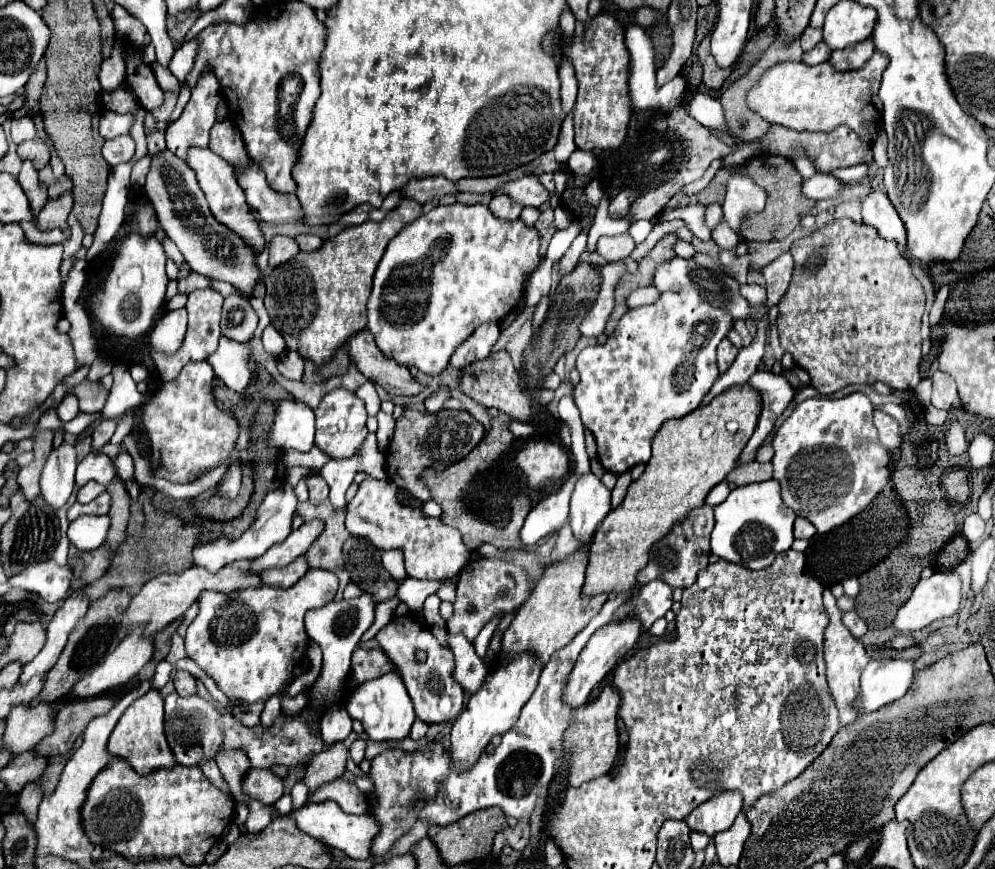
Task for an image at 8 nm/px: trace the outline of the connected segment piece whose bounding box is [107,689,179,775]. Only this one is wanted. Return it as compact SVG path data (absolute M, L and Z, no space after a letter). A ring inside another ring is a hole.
M151 689L149 693L145 693L139 701L135 701L125 715L119 719L119 723L115 725L109 741L107 741L107 751L111 751L111 755L125 759L139 775L147 775L155 769L173 769L179 763L175 761L175 755L165 739L165 731L163 731L163 699L159 695L159 691Z

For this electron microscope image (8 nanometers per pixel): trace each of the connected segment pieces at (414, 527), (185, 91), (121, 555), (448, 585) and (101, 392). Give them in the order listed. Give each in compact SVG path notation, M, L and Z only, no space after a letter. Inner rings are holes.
M367 477L357 495L347 503L347 529L355 537L369 539L381 551L385 549L403 549L405 569L409 577L415 579L451 579L455 577L469 561L471 551L463 545L461 535L455 527L447 527L441 519L423 517L419 509L401 505L395 497L395 483L377 481Z
M184 84L184 86L182 86L180 94L178 96L177 104L169 119L169 125L171 125L171 123L173 123L173 121L176 121L180 117L185 105L188 103L188 101L190 99L190 96L191 96L191 89L186 84Z
M145 493L139 495L137 501L131 503L131 519L127 527L127 537L121 545L121 551L117 553L111 569L101 577L99 581L87 585L87 599L89 603L101 599L107 591L127 591L129 595L135 595L143 583L149 579L163 575L163 573L179 573L191 567L191 551L197 543L199 527L195 525L183 525L177 517L165 517L157 515L149 497Z
M443 581L441 585L439 585L439 589L437 589L437 595L439 595L439 599L441 601L455 601L455 583L451 583L451 581Z
M83 381L77 387L71 389L73 395L77 395L79 399L79 409L83 413L99 413L105 405L107 399L107 389L103 389L99 383L95 381Z

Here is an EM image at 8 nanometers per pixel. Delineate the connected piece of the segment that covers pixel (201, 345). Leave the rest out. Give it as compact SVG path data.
M197 289L189 293L189 301L187 301L187 311L189 311L189 327L187 327L187 335L185 341L181 345L181 349L173 355L173 357L165 357L161 353L155 353L151 349L151 357L157 365L157 371L161 375L163 381L171 381L179 375L179 371L191 363L191 361L203 361L207 359L215 347L219 345L219 319L221 319L221 305L223 305L223 297L215 291L215 289Z

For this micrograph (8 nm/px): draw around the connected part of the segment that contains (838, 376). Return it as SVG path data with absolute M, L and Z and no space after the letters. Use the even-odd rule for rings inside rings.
M841 219L841 221L833 221L831 225L825 225L817 231L813 231L809 237L803 237L799 241L795 241L791 245L791 255L795 261L793 267L793 275L791 275L791 283L789 289L785 291L785 295L781 297L781 301L777 303L779 307L779 315L777 315L777 331L779 331L779 339L781 339L781 347L783 351L793 355L793 361L805 369L811 377L811 385L821 393L821 395L831 395L839 389L843 389L845 385L857 383L857 385L871 385L873 381L881 381L885 385L889 385L891 389L913 389L919 379L919 363L921 363L921 315L925 309L925 293L921 283L913 277L911 273L911 265L909 261L901 255L899 247L891 241L885 241L879 237L879 233L873 227L867 227L863 223L855 223L851 219Z

